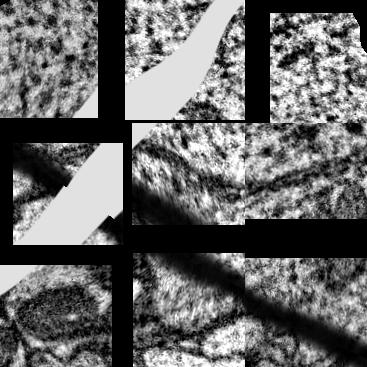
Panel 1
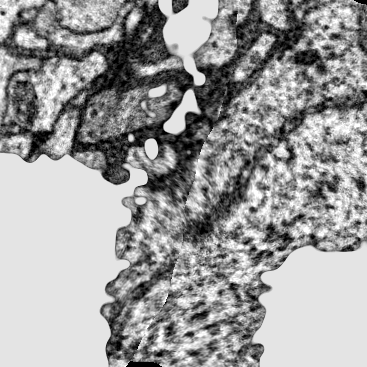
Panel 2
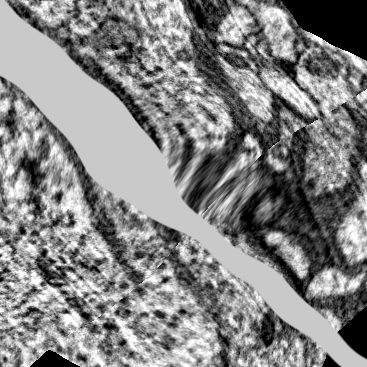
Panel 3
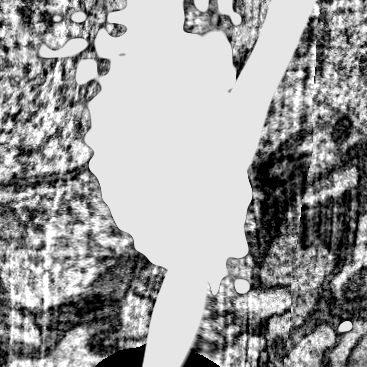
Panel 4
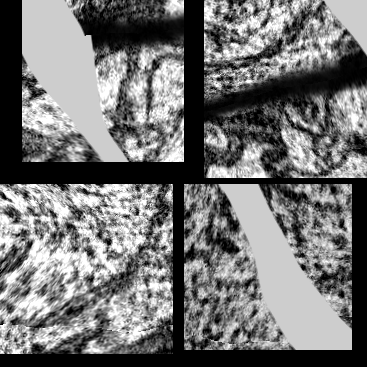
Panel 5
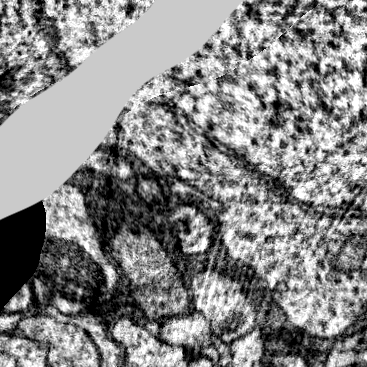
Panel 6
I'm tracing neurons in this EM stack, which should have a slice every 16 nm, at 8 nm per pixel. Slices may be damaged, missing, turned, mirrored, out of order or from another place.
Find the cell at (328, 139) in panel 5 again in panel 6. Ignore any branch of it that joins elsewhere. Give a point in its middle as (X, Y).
(225, 353)

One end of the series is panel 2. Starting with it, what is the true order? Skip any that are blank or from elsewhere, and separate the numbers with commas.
2, 6, 4, 3, 1, 5

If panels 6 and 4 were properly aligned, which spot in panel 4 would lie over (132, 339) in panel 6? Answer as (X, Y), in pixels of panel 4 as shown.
(316, 343)

